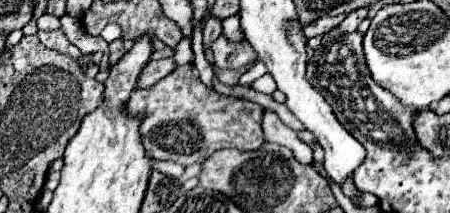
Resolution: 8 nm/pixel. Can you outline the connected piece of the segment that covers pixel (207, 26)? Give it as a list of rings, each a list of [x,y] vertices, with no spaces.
[[[208,16],[204,22],[204,46],[212,46],[212,42],[222,34],[222,20]]]

